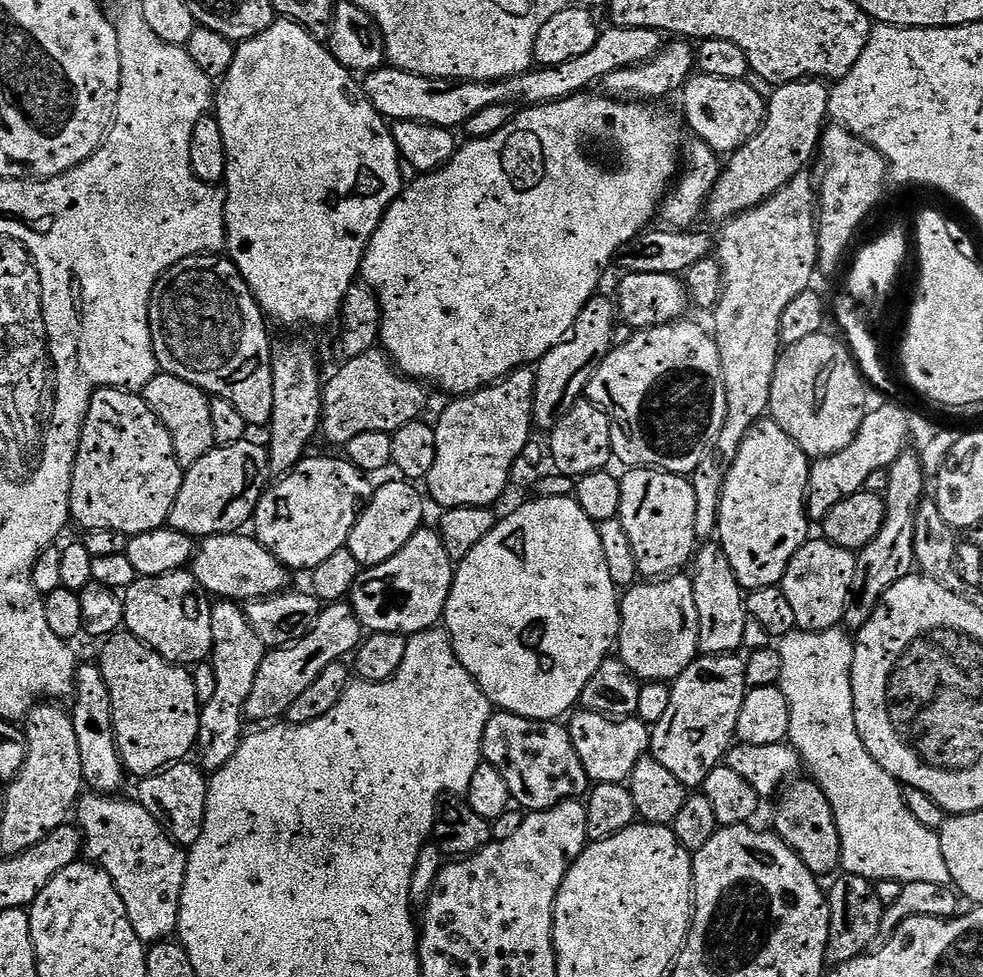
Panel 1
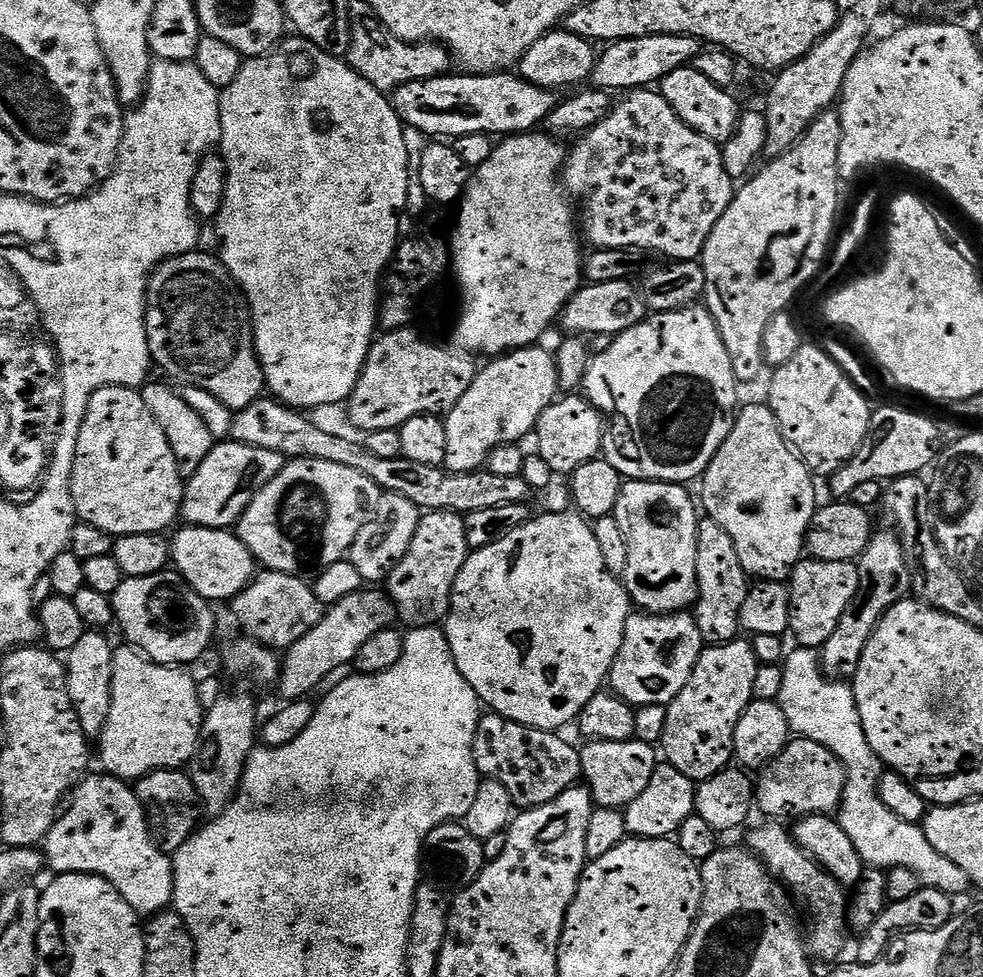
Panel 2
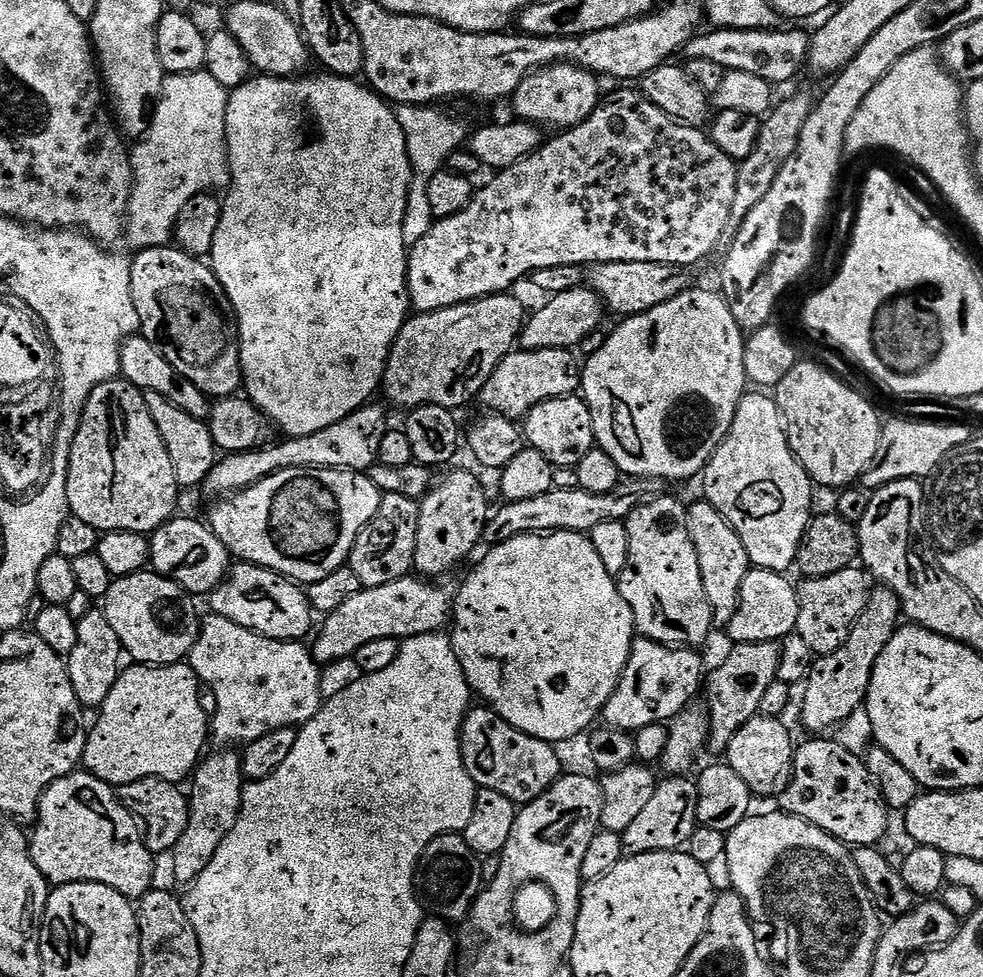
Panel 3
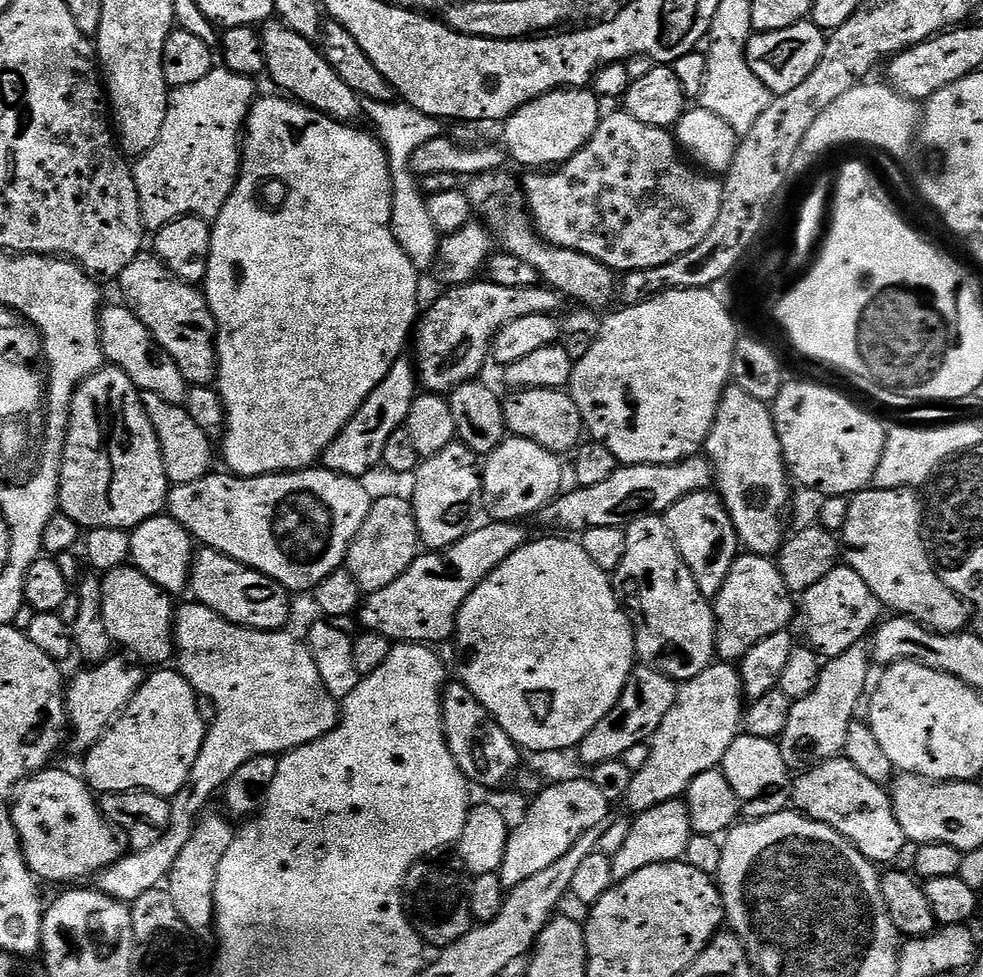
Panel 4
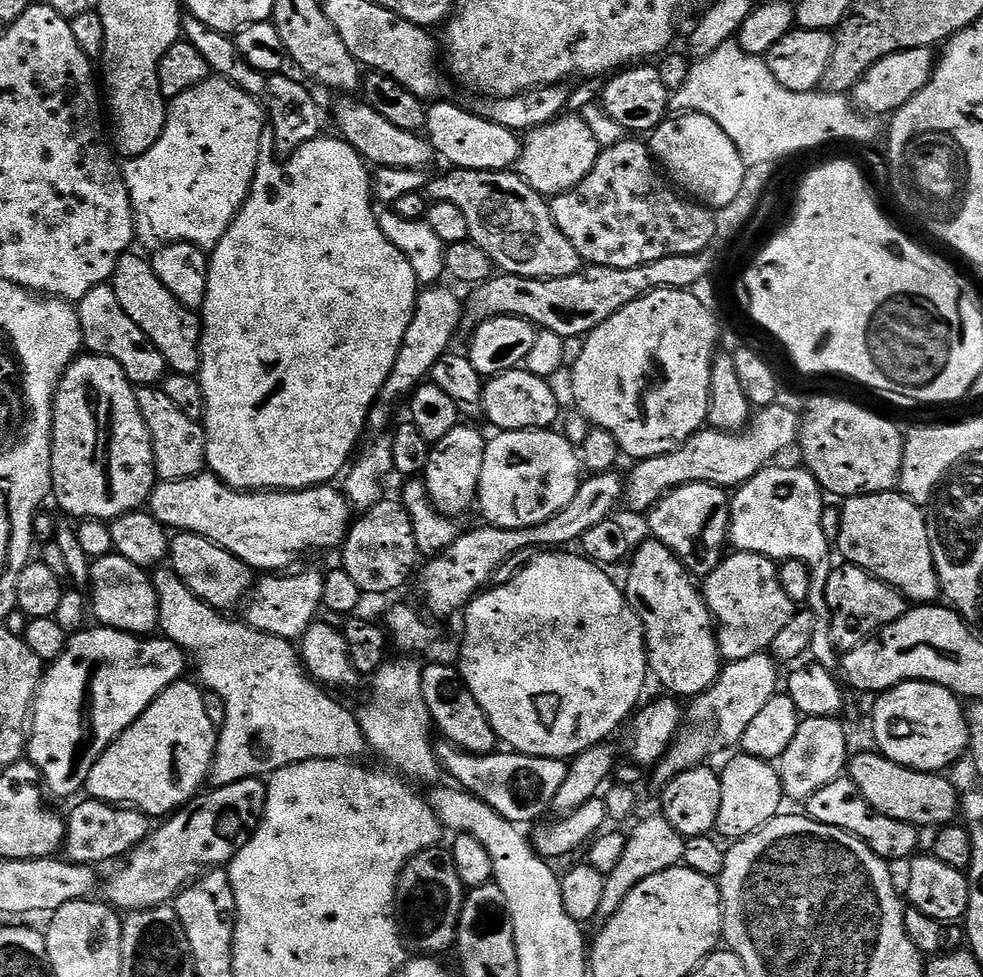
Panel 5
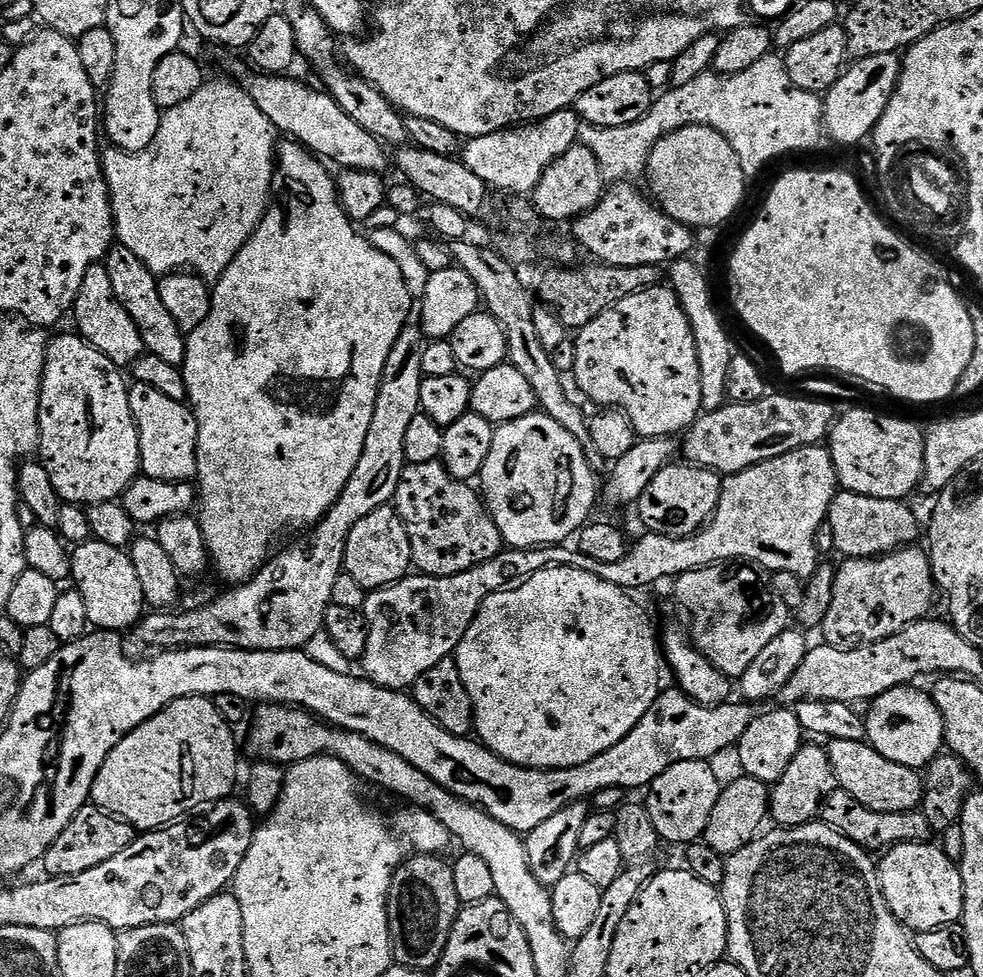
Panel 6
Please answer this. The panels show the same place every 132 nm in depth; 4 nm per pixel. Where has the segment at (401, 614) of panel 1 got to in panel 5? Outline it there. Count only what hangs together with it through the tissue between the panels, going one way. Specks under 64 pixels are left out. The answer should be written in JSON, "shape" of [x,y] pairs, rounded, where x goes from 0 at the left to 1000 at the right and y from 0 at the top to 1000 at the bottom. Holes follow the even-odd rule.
{"shape":[[[479,433],[465,434],[458,444],[454,444],[454,448],[439,455],[439,464],[429,484],[430,493],[439,507],[439,515],[461,530],[468,530],[479,516],[481,519],[488,503],[494,446],[476,434]]]}

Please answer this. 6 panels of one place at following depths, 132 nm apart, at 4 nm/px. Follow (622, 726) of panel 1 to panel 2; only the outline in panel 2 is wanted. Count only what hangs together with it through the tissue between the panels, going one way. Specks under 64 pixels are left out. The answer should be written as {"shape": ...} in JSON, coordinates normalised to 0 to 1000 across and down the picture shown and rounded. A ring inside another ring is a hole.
{"shape":[[[646,755],[637,759],[598,757],[595,763],[589,767],[592,798],[609,826],[634,829],[649,817],[649,813],[653,813],[653,809],[657,809],[661,792],[665,792],[669,781],[669,770],[664,763]]]}

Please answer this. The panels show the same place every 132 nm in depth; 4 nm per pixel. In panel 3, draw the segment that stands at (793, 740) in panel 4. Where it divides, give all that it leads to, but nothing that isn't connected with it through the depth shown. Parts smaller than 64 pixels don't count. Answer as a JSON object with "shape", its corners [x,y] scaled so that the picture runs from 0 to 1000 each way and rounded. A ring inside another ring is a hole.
{"shape":[[[888,601],[877,628],[863,647],[861,657],[857,657],[848,669],[827,675],[822,694],[816,701],[818,713],[814,716],[814,737],[826,748],[823,750],[838,751],[841,745],[849,746],[882,718],[889,678],[893,678],[893,669],[901,665],[901,657],[905,657],[917,635],[916,613],[904,602]]]}

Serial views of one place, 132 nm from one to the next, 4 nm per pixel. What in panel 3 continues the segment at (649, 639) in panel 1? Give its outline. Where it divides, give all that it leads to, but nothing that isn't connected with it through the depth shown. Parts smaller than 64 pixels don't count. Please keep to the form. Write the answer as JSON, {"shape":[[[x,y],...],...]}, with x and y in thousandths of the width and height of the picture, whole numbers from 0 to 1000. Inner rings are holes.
{"shape":[[[648,653],[643,657],[643,664],[641,665],[641,673],[637,678],[637,682],[635,683],[635,688],[631,691],[631,697],[629,698],[629,702],[627,703],[627,708],[625,710],[621,710],[621,714],[616,719],[616,723],[614,724],[614,728],[612,730],[612,737],[615,742],[620,745],[631,745],[637,750],[645,751],[648,749],[650,745],[653,743],[661,743],[662,741],[675,741],[677,739],[683,738],[685,734],[691,732],[692,729],[696,728],[696,726],[701,724],[701,721],[708,712],[708,707],[713,707],[714,697],[718,692],[718,684],[716,688],[716,676],[711,671],[709,664],[704,661],[685,661],[682,659],[670,659],[669,657],[665,657],[664,655],[657,655],[654,653]]]}

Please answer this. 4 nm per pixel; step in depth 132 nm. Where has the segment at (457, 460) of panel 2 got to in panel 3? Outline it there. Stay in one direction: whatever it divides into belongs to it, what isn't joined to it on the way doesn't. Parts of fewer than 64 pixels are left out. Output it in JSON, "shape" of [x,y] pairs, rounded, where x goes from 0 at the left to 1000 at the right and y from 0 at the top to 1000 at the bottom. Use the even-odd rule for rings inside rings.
{"shape":[[[576,356],[522,358],[511,366],[503,383],[498,383],[486,409],[496,417],[493,419],[497,423],[528,431],[537,425],[544,414],[550,414],[560,407],[583,404],[590,397],[591,384],[592,373],[585,359]]]}

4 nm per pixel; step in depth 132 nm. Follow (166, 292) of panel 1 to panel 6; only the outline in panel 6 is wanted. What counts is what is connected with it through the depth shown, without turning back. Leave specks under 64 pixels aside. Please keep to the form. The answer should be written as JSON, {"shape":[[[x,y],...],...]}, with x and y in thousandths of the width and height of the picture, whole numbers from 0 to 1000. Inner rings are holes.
{"shape":[[[121,250],[111,254],[108,263],[112,293],[116,293],[116,301],[120,309],[124,309],[128,321],[136,325],[136,334],[140,334],[144,342],[148,361],[173,371],[173,375],[186,378],[191,353],[189,341],[181,334],[181,330],[177,330],[177,324],[169,318],[169,313],[165,309],[161,284],[148,272],[137,253],[134,255]]]}

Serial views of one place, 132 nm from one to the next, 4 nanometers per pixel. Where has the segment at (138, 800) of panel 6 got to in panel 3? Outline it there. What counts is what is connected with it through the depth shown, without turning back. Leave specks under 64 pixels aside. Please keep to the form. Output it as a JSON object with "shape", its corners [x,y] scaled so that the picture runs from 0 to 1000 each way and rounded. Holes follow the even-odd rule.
{"shape":[[[191,678],[162,682],[135,679],[133,683],[122,688],[115,705],[100,726],[102,734],[95,745],[93,742],[85,758],[84,785],[104,800],[115,805],[140,800],[144,796],[190,799],[209,773],[208,760],[214,757],[214,733],[211,728],[208,730],[208,721],[203,718],[203,696]]]}

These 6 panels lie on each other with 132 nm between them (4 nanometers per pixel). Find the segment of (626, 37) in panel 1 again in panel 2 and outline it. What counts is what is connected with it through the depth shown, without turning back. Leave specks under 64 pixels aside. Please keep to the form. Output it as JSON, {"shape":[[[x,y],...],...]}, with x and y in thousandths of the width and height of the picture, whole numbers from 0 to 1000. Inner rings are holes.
{"shape":[[[665,35],[624,41],[615,49],[619,50],[615,53],[611,52],[606,58],[600,83],[601,89],[617,92],[623,96],[635,96],[640,92],[655,92],[660,88],[670,87],[671,82],[678,80],[678,76],[701,69],[714,51],[714,45],[707,37]],[[521,72],[460,77],[413,84],[413,88],[398,95],[397,101],[403,115],[418,134],[420,131],[435,139],[431,141],[463,141],[491,135],[516,141],[548,132],[568,105],[563,91],[545,88]]]}

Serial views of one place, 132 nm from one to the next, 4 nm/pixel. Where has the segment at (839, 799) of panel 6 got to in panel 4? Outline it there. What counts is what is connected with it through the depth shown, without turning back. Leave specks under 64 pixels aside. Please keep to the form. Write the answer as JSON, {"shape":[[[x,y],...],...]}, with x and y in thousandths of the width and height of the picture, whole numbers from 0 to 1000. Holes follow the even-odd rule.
{"shape":[[[851,776],[815,789],[809,795],[805,822],[809,830],[844,845],[857,854],[882,880],[892,886],[907,886],[920,872],[922,861],[909,833],[904,808],[886,799],[865,777]]]}

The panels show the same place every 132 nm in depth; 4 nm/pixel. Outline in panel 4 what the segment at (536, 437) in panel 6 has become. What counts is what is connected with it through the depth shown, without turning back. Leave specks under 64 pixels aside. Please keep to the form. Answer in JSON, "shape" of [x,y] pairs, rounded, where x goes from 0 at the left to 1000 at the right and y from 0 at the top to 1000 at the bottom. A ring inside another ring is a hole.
{"shape":[[[530,446],[514,448],[511,456],[495,467],[490,475],[490,486],[492,488],[492,519],[502,533],[515,532],[518,534],[529,534],[532,528],[544,529],[552,522],[558,514],[571,507],[574,495],[574,479],[570,476],[571,468],[567,464],[555,461],[538,450],[532,450]]]}

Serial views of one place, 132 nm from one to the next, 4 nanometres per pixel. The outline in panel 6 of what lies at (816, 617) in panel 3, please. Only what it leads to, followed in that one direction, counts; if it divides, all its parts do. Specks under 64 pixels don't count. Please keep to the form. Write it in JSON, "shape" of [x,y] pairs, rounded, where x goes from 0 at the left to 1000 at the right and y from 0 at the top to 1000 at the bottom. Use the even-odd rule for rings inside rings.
{"shape":[[[925,559],[922,561],[913,561],[910,565],[903,566],[902,569],[892,569],[885,573],[860,572],[850,583],[848,592],[848,612],[844,612],[844,624],[840,624],[840,633],[836,640],[837,658],[843,659],[846,663],[874,663],[877,659],[888,659],[894,655],[905,653],[909,649],[917,647],[923,639],[929,639],[935,635],[941,634],[948,622],[948,606],[950,610],[950,595],[948,592],[948,574],[941,562],[936,559]]]}

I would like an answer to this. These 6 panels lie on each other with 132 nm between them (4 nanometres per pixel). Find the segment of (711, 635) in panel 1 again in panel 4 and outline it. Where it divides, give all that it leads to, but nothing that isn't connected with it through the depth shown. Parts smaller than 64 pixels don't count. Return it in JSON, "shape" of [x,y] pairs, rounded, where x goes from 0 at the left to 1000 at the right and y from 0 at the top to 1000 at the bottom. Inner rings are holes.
{"shape":[[[727,502],[698,506],[698,510],[686,514],[674,529],[702,588],[706,588],[706,596],[710,596],[710,604],[714,604],[716,610],[727,612],[734,604],[749,570],[755,565],[753,549],[736,510]]]}

